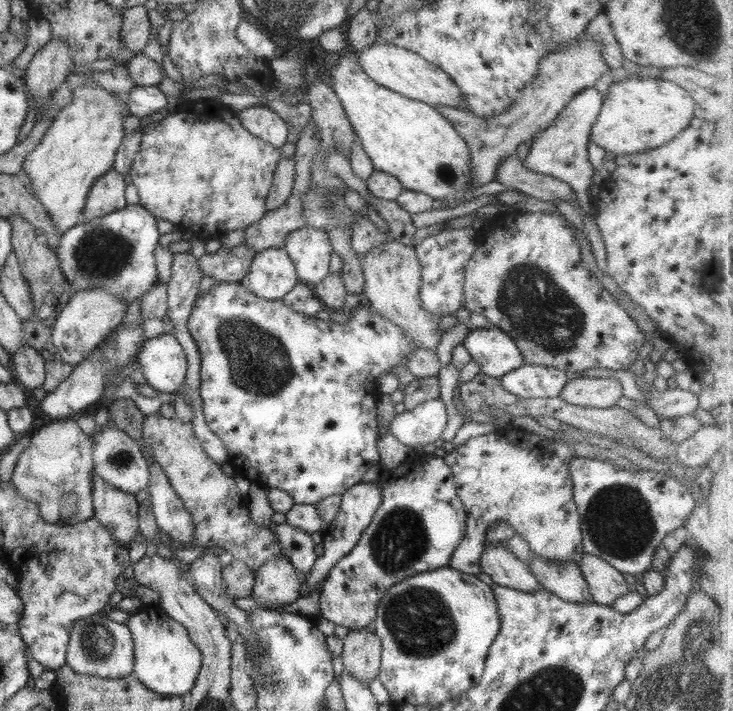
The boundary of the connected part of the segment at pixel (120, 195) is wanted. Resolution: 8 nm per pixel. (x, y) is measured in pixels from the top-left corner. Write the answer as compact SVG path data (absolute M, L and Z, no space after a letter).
M114 168L104 172L88 192L83 219L98 219L124 208L127 205L124 199L126 185L123 175Z

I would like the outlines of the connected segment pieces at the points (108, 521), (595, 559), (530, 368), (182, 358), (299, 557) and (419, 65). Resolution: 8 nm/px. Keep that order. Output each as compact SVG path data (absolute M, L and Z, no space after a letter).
M92 474L94 518L110 530L116 544L128 548L138 534L139 502L135 495L114 488L106 480Z
M585 553L578 568L588 583L588 592L595 604L611 606L619 596L629 593L630 584L623 573L599 556Z
M524 363L500 377L501 386L518 398L554 398L560 395L571 375L557 368Z
M172 333L150 338L142 343L136 365L142 369L146 384L159 394L176 394L183 387L187 359L183 347Z
M273 522L270 528L274 531L278 543L296 570L304 572L306 575L310 574L314 560L318 558L318 555L314 553L316 543L314 543L311 534L304 530L298 530L296 526L292 526L288 522L280 524Z
M379 42L364 48L364 50L356 51L356 59L360 61L360 67L366 71L368 77L388 90L397 92L412 100L419 100L433 107L462 108L460 87L456 87L456 83L452 82L452 77L415 52L386 42Z

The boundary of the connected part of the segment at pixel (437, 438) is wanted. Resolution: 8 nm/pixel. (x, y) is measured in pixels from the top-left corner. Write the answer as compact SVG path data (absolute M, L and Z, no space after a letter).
M429 400L411 411L396 413L388 432L408 447L441 443L442 432L448 426L448 412L442 400Z

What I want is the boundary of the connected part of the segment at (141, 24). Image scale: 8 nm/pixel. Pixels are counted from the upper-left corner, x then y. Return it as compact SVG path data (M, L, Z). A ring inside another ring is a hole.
M146 6L125 7L122 14L120 35L122 35L122 41L124 41L126 49L136 51L136 54L142 52L144 45L150 41L150 30L152 28L150 24Z

